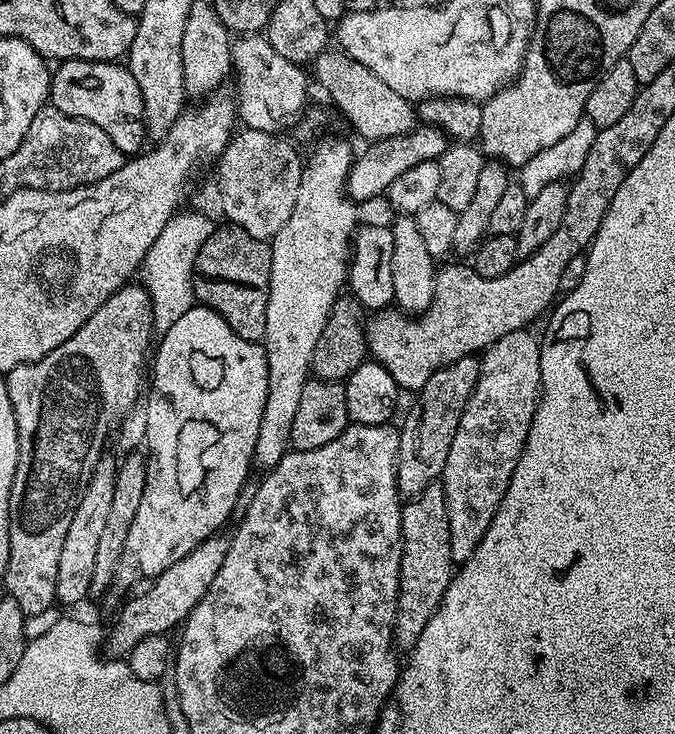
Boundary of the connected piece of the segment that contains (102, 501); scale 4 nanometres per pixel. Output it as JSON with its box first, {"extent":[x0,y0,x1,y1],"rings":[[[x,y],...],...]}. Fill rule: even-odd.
{"extent":[56,454,117,605],"rings":[[[105,454],[94,466],[92,476],[80,495],[78,510],[74,510],[74,522],[70,522],[70,530],[66,530],[66,539],[62,541],[62,554],[58,558],[58,586],[56,599],[61,605],[80,604],[90,596],[90,581],[94,579],[94,561],[96,561],[98,541],[114,499],[114,478],[117,461]]]}

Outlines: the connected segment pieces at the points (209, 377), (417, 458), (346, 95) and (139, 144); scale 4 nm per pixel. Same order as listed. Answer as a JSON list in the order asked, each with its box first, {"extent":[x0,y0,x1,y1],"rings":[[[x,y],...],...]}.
[{"extent":[121,306,268,578],"rings":[[[195,306],[183,314],[182,318],[175,322],[174,326],[164,332],[154,348],[156,361],[150,364],[150,384],[152,389],[147,389],[146,403],[149,408],[149,418],[147,419],[148,434],[146,439],[146,452],[148,462],[148,473],[146,474],[146,490],[142,494],[142,503],[138,506],[138,514],[134,514],[134,522],[130,525],[130,534],[126,534],[126,550],[122,550],[121,565],[125,569],[129,568],[136,576],[148,576],[155,578],[164,572],[165,568],[174,566],[190,550],[194,550],[206,538],[217,535],[220,528],[236,512],[238,498],[245,491],[244,483],[248,480],[248,471],[253,471],[254,442],[258,442],[258,426],[262,426],[262,410],[266,406],[266,386],[268,385],[268,359],[263,347],[257,341],[243,340],[230,330],[230,326],[212,308]]]},{"extent":[396,356,480,497],"rings":[[[463,356],[453,364],[438,370],[415,393],[412,409],[408,412],[404,424],[399,425],[400,441],[396,459],[396,489],[401,497],[417,496],[426,486],[437,483],[443,477],[446,466],[446,454],[450,454],[450,442],[454,442],[454,430],[462,422],[466,402],[474,394],[478,382],[480,360],[476,356]]]},{"extent":[314,50,418,142],"rings":[[[325,50],[316,57],[314,69],[328,96],[340,107],[340,112],[352,123],[352,128],[364,142],[394,138],[416,128],[418,112],[402,94],[394,94],[378,74],[370,74],[366,66],[354,62],[339,50]]]},{"extent":[51,60,145,154],"rings":[[[65,60],[57,68],[60,69],[52,72],[51,107],[63,116],[102,126],[122,153],[136,154],[145,147],[142,90],[138,90],[138,82],[134,82],[134,74],[128,67],[106,60]]]}]

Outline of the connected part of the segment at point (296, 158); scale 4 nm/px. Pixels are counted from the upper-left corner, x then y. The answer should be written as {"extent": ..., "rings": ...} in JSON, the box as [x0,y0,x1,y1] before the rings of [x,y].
{"extent":[216,134,302,241],"rings":[[[272,134],[267,138],[252,138],[256,140],[240,140],[229,143],[225,152],[220,155],[216,168],[216,192],[220,195],[220,208],[227,219],[236,224],[246,234],[259,240],[271,241],[273,236],[286,226],[286,218],[290,218],[290,210],[294,210],[294,202],[298,198],[298,182],[302,156],[296,153],[296,148],[279,135]]]}

